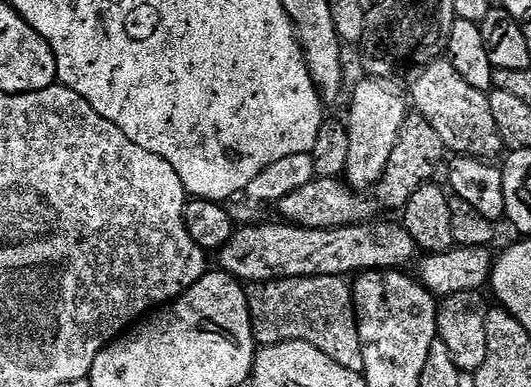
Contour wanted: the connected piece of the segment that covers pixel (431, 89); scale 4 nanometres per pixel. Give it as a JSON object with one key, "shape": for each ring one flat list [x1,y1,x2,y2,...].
{"shape":[[445,57,429,63,417,74,418,76,414,79,414,99,412,95,413,110,422,115,424,121,428,121,432,125,432,129,436,129,436,133,440,133,440,141,444,141,447,152,453,153,455,156,471,155,487,161,497,160,499,158,497,155,501,156,504,148,500,129,496,129,496,120,492,117,489,94,480,89,472,89,472,85,468,85,468,81,464,81,464,77,460,77,460,73,456,73,456,69]]}

